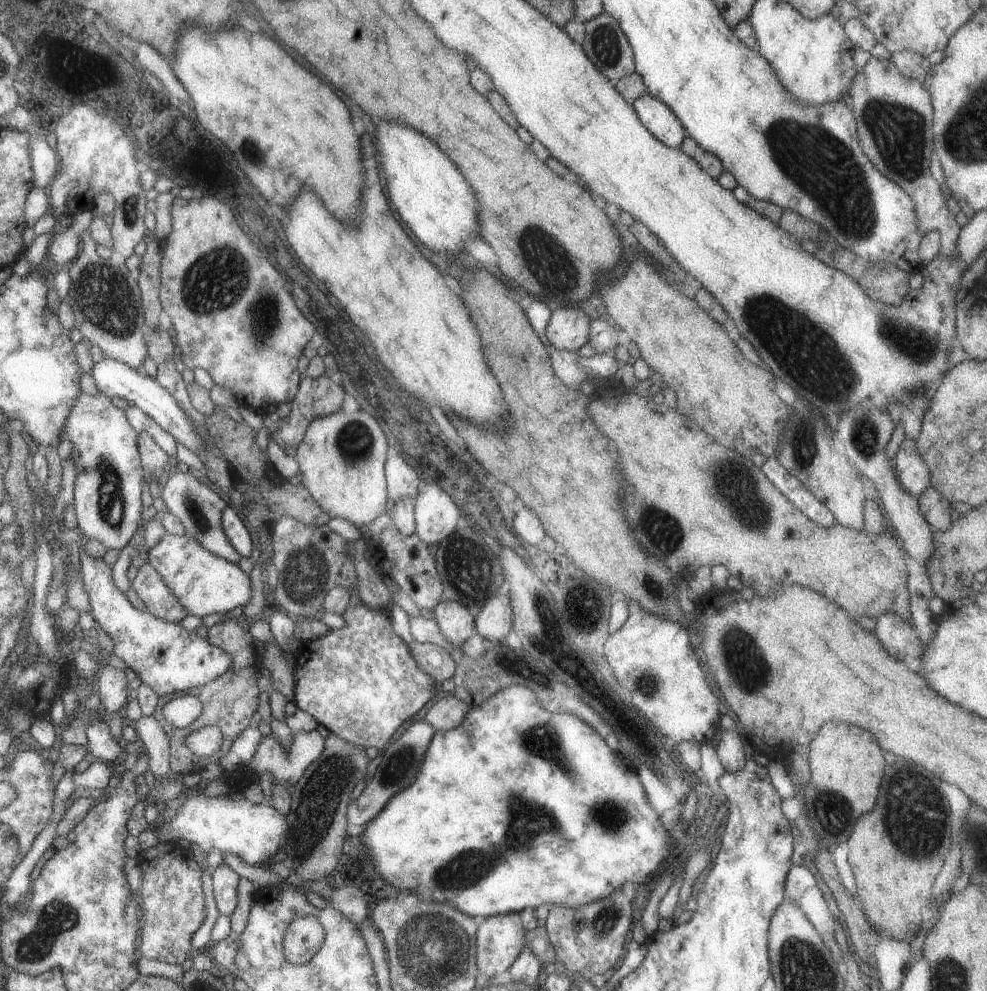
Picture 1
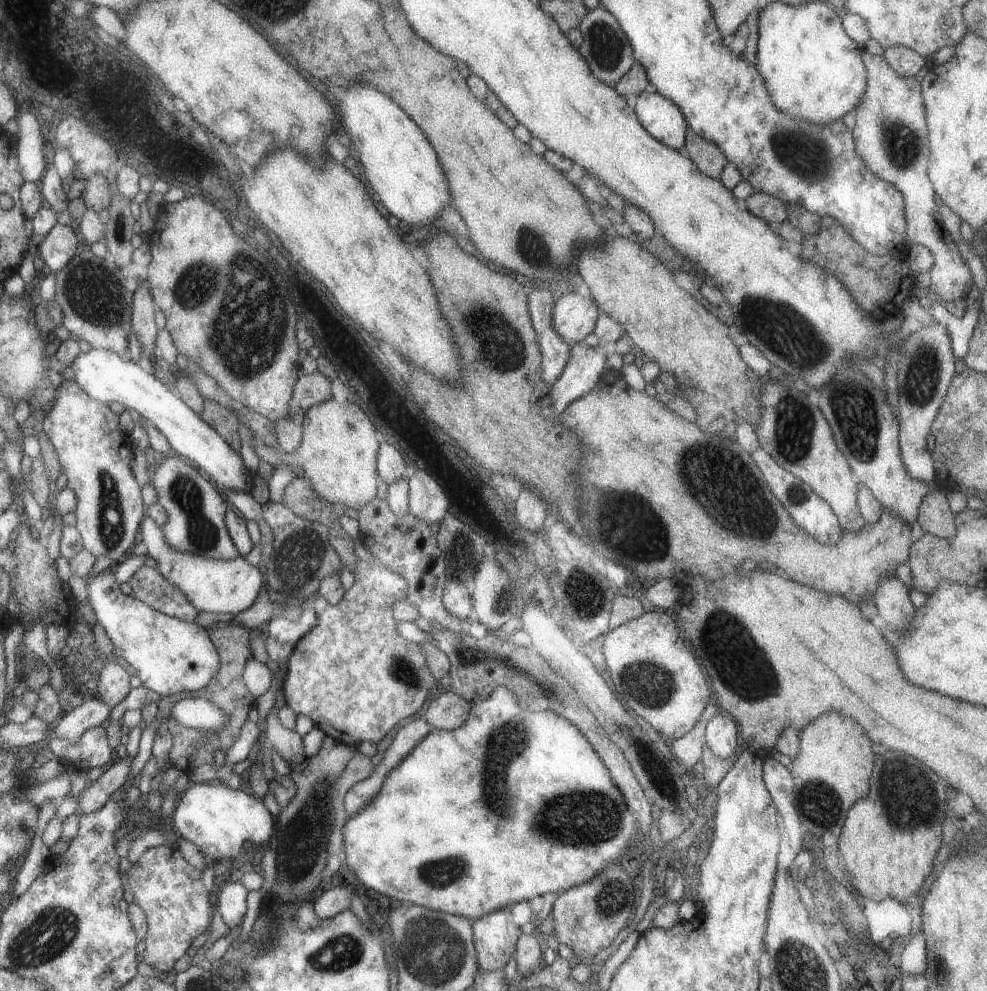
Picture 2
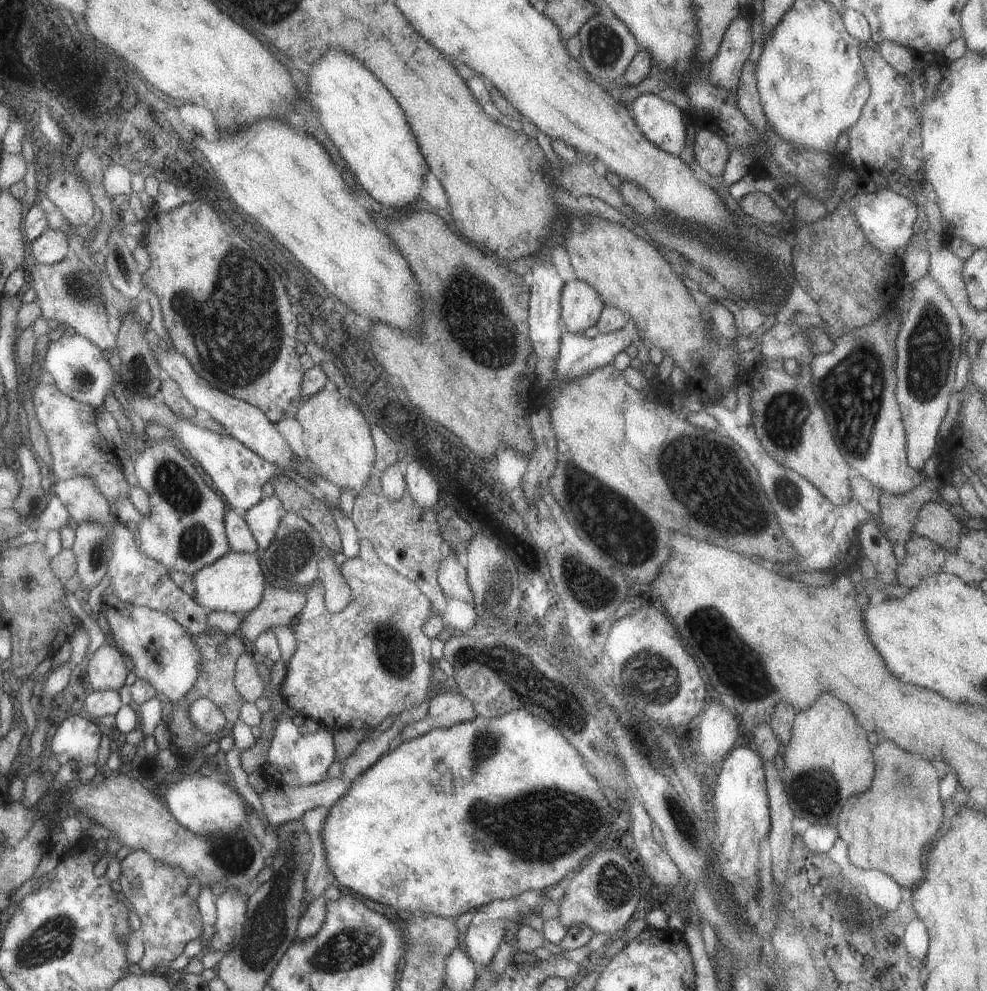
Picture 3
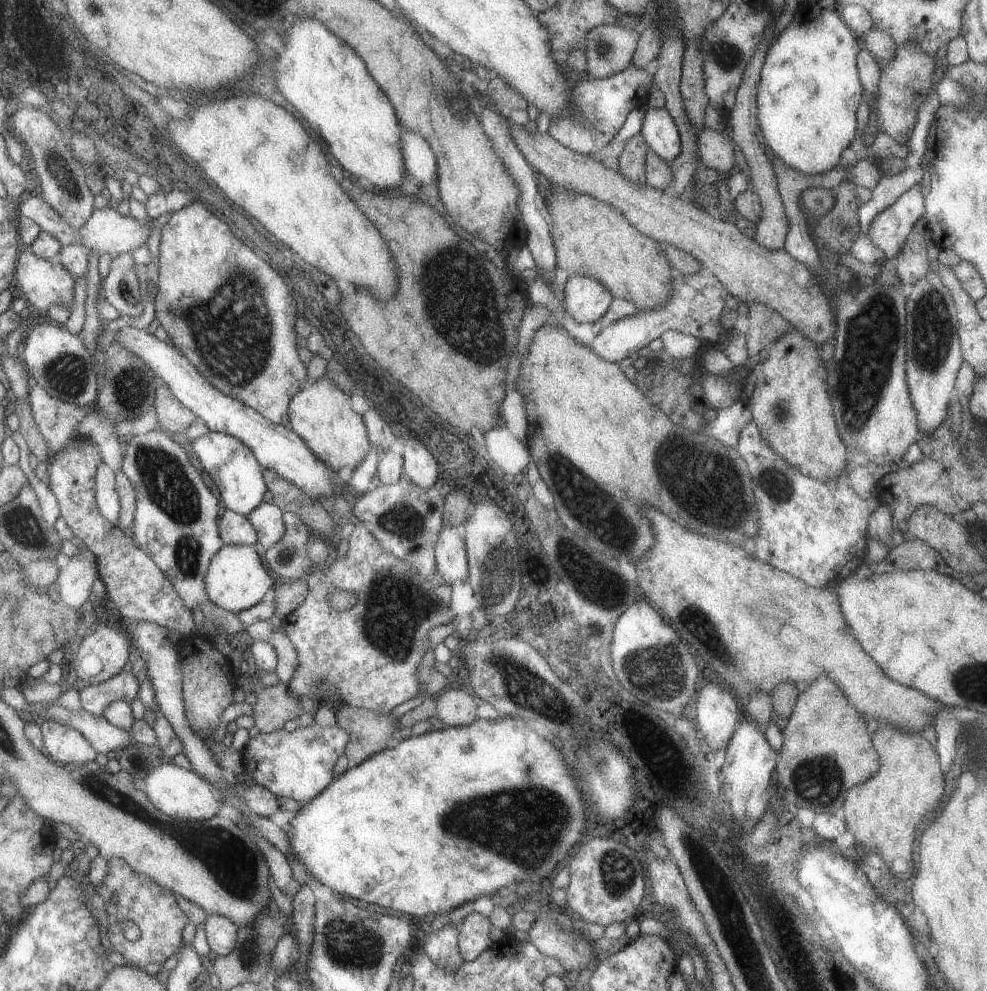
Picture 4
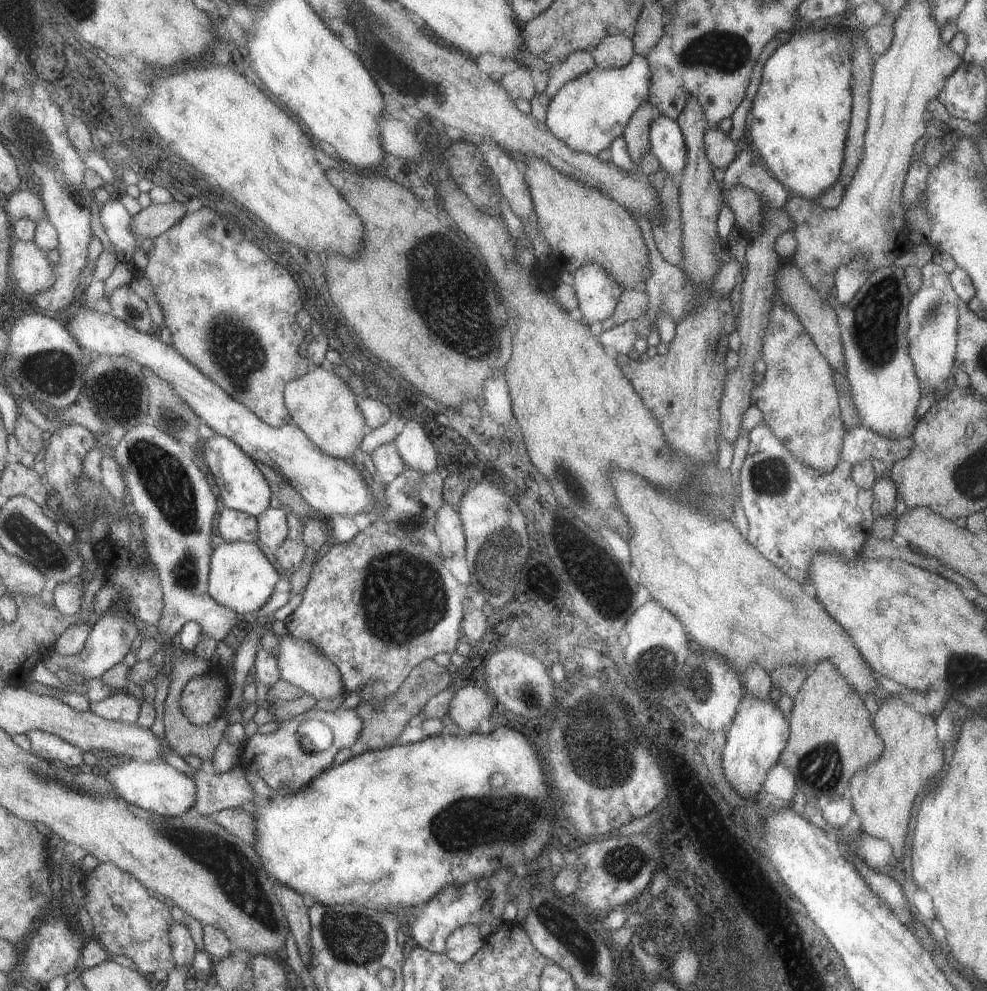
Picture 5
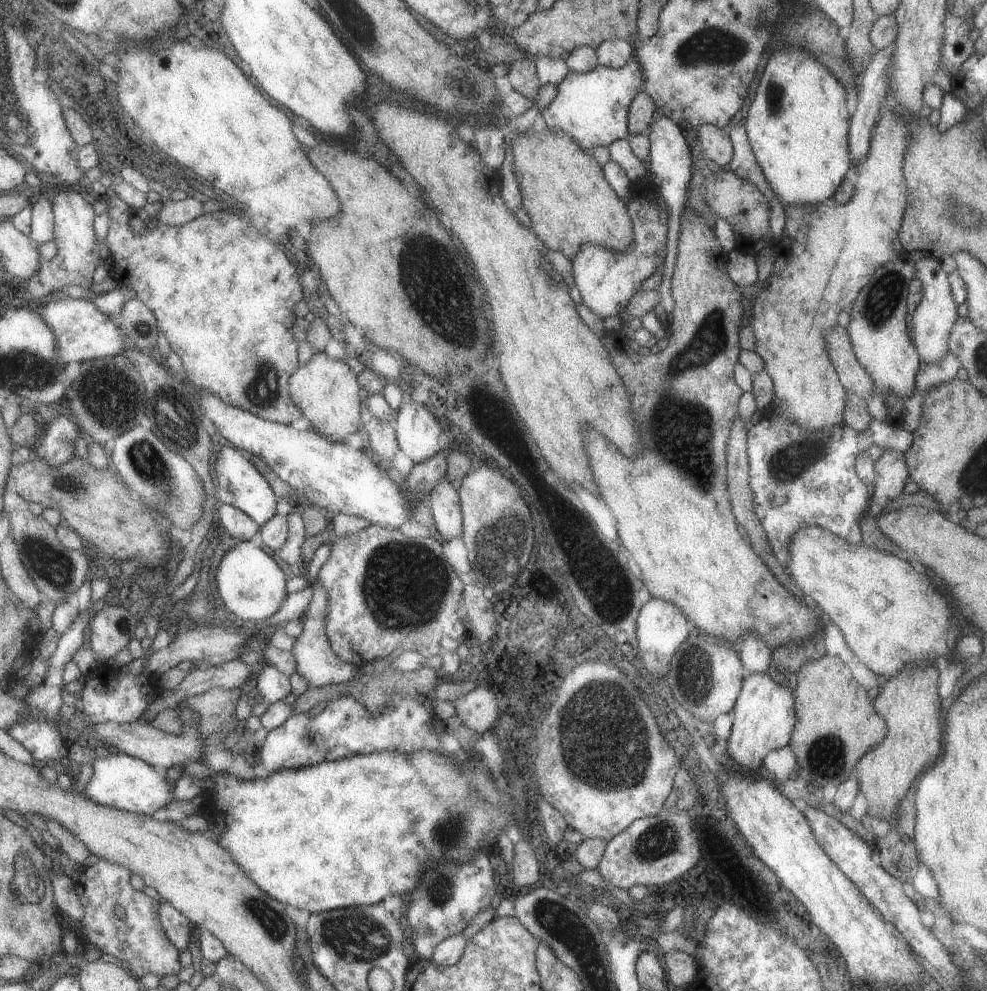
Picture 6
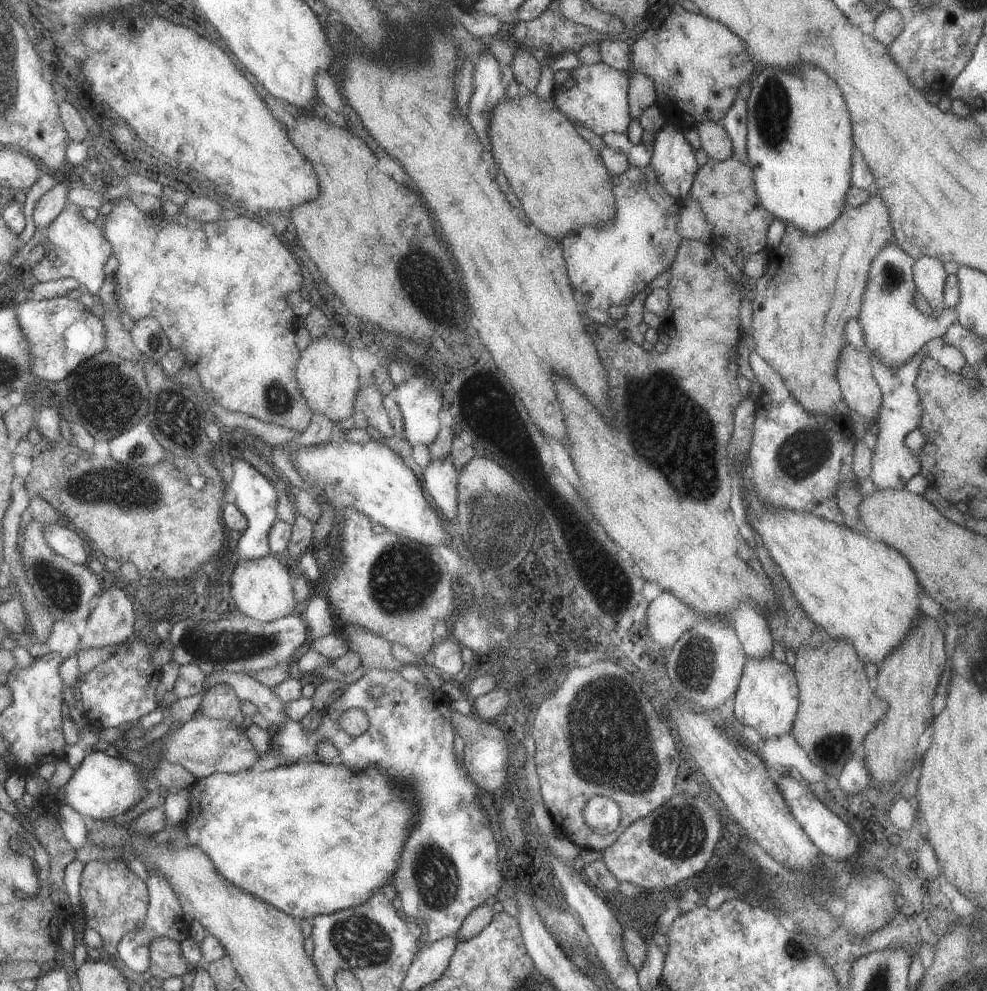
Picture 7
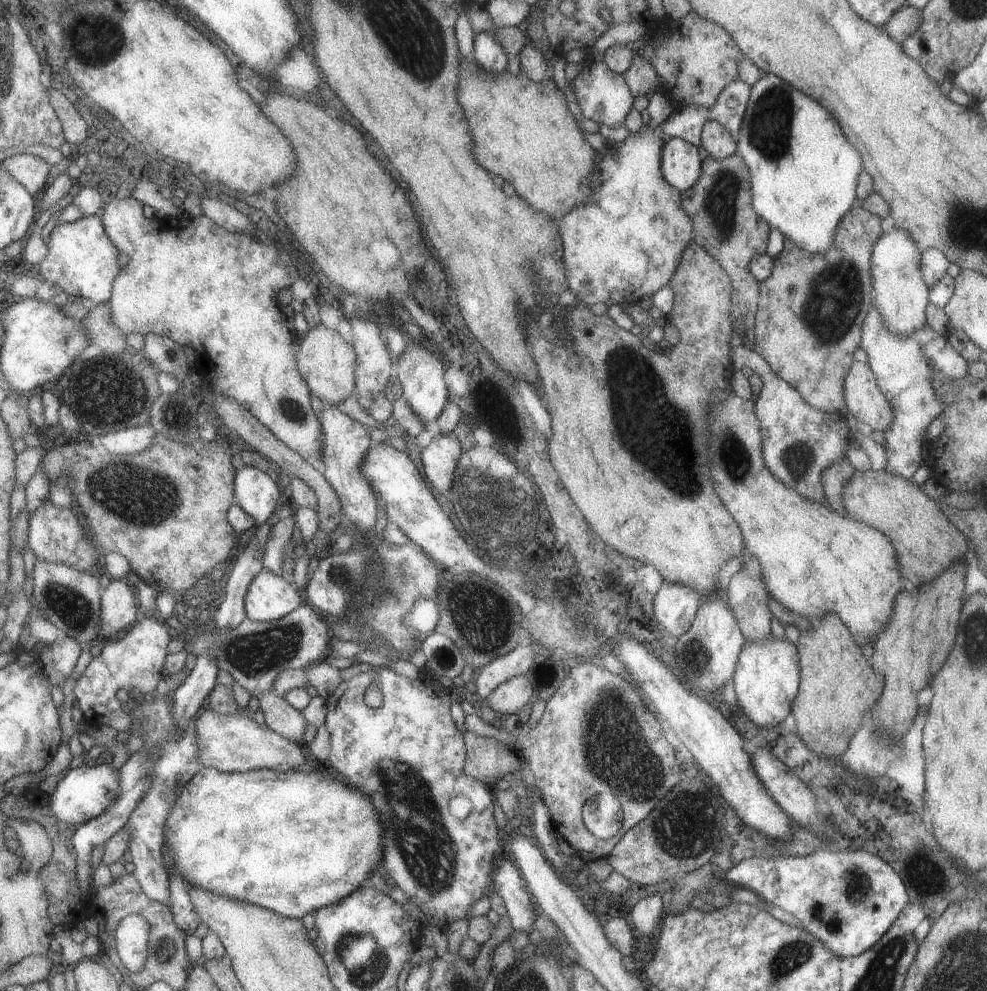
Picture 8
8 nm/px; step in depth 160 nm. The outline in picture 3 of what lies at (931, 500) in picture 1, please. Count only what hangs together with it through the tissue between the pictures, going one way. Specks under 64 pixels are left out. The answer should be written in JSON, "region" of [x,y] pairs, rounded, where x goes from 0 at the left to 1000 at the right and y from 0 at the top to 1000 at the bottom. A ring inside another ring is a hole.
{"region":[[[937,507],[929,516],[924,533],[926,540],[939,542],[947,550],[967,554],[973,544],[973,527],[954,507]]]}

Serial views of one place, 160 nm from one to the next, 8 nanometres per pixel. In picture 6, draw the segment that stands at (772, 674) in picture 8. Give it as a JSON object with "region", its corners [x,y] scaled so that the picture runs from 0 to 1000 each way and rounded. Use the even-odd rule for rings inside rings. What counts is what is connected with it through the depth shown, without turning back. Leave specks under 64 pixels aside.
{"region":[[[755,679],[751,694],[743,711],[740,742],[736,747],[737,761],[755,777],[772,778],[775,762],[782,757],[798,753],[804,734],[804,706],[797,690],[787,691],[777,679]]]}

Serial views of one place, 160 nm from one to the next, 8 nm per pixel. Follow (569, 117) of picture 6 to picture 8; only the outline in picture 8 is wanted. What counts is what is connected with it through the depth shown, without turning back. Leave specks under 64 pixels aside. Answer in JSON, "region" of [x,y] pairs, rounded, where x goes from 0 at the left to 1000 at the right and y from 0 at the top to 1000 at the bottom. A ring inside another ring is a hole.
{"region":[[[611,62],[599,63],[599,67],[590,66],[585,77],[578,81],[580,92],[593,119],[616,128],[630,129],[634,115],[640,110],[640,95],[635,89],[629,74],[618,72]]]}

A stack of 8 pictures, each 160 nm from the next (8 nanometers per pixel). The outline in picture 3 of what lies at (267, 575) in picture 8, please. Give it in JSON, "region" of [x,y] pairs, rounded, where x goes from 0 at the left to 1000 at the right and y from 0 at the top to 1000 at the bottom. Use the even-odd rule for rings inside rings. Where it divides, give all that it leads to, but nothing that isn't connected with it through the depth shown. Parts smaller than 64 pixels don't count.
{"region":[[[235,555],[195,581],[199,604],[213,617],[230,617],[243,621],[256,618],[265,608],[272,593],[264,567],[260,558],[243,558]]]}

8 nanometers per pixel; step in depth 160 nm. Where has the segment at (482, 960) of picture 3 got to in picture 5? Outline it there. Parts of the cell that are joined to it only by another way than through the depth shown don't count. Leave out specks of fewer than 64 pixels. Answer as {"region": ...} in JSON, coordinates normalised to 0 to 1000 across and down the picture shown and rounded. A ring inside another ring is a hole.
{"region":[[[477,931],[466,934],[452,947],[451,963],[462,972],[470,972],[487,957],[488,949],[484,933]]]}

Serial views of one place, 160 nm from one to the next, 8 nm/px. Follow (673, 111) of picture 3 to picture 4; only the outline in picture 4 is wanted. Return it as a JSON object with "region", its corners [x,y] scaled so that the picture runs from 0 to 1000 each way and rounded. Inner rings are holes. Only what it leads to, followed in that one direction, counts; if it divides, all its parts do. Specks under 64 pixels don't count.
{"region":[[[674,108],[653,112],[648,134],[657,149],[672,161],[681,162],[688,155],[689,137]]]}

